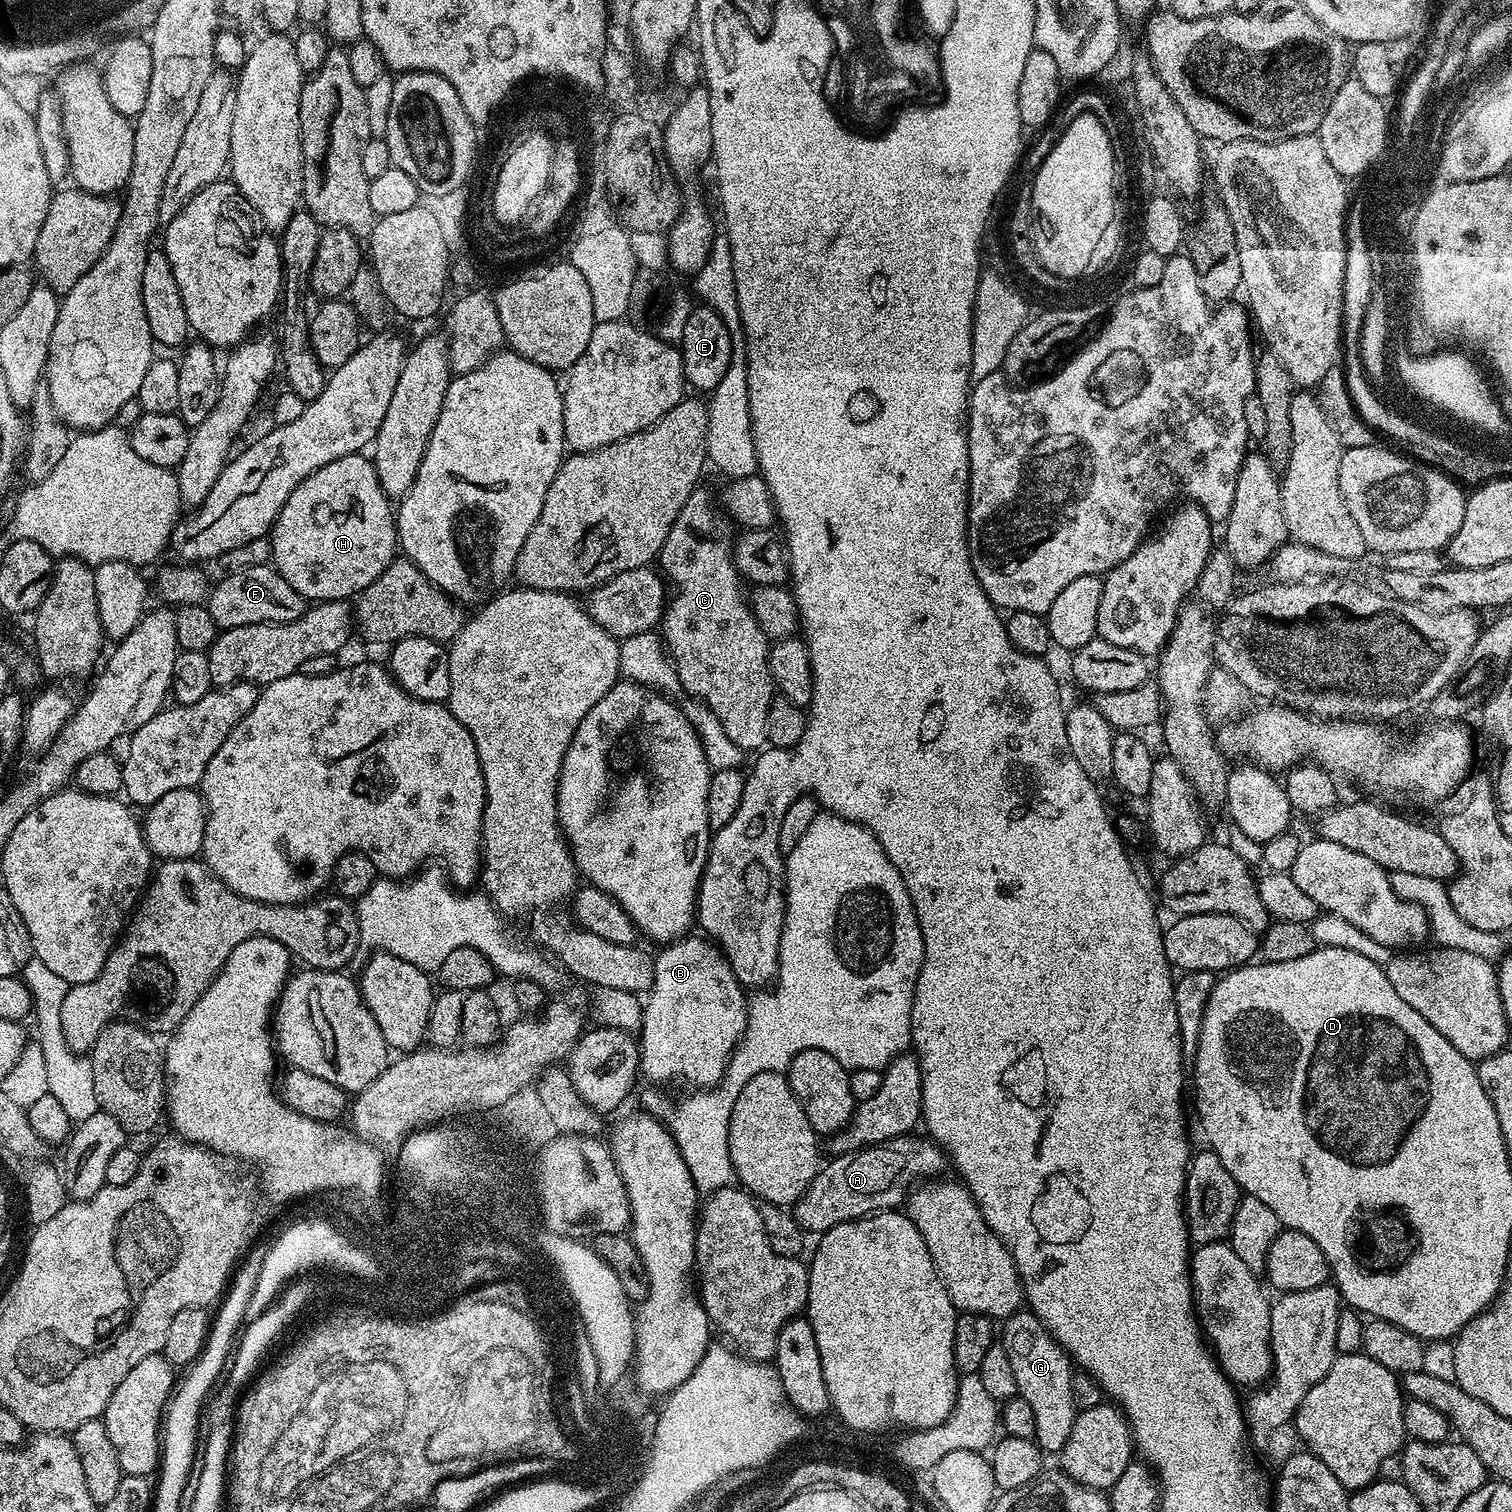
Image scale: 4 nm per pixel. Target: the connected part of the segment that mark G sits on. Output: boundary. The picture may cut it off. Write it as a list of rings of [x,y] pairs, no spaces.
[[[1030,1310],[1015,1312],[1003,1324],[1002,1343],[1014,1369],[1014,1382],[1018,1382],[1019,1399],[1030,1402],[1030,1410],[1034,1410],[1034,1439],[1045,1453],[1059,1454],[1070,1438],[1078,1411],[1072,1389],[1072,1358]]]

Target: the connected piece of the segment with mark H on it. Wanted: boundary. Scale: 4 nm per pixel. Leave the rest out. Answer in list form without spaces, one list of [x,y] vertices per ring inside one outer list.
[[[367,455],[343,456],[310,474],[292,491],[270,533],[271,563],[278,574],[308,602],[355,598],[398,556],[396,517],[390,497],[378,482],[376,467]]]

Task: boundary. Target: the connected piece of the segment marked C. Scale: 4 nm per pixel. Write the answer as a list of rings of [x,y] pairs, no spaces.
[[[704,486],[686,498],[686,506],[678,514],[670,534],[658,557],[658,568],[665,581],[677,584],[680,589],[667,601],[662,619],[662,639],[666,651],[676,668],[676,677],[680,679],[680,688],[688,691],[689,697],[701,700],[722,722],[726,735],[741,750],[756,748],[760,750],[768,744],[766,734],[766,714],[774,699],[774,689],[768,669],[768,650],[770,639],[752,613],[746,592],[740,589],[742,577],[732,558],[734,547],[734,524],[731,519],[712,501]]]

